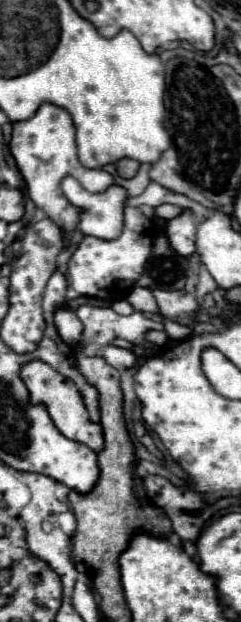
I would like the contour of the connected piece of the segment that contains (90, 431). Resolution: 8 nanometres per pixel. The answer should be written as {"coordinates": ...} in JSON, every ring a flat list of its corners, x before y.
{"coordinates":[[34,361,34,363,28,363,26,367,22,367,22,379,30,391,30,401,44,403,48,407,48,413,54,419,56,427,68,439,80,441,94,451,98,451,98,447,102,447,102,427,98,427,96,423,90,423,90,419,86,415,86,407,82,407,82,395,78,395,78,391,74,391,74,383,70,383,68,379,62,379,62,375,58,375,48,363,42,363,42,361]]}

